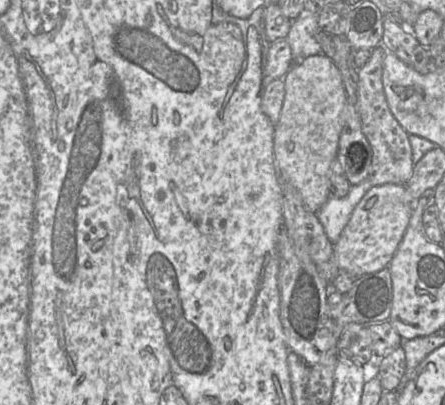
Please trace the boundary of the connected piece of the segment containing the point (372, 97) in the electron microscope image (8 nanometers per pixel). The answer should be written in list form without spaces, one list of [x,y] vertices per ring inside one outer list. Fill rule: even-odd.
[[[383,46],[372,49],[368,61],[358,70],[357,101],[354,105],[362,132],[372,149],[372,162],[368,180],[373,186],[384,184],[404,184],[413,172],[412,149],[408,134],[391,113],[383,90],[382,71],[384,60]]]

